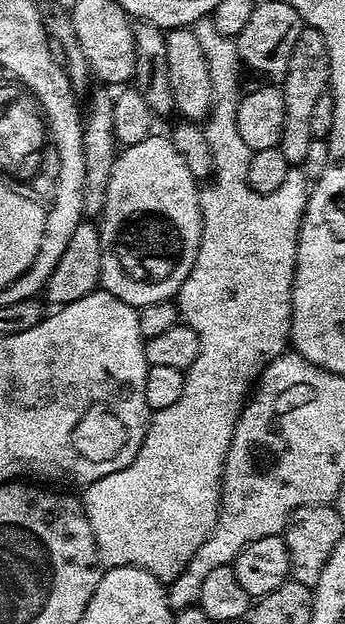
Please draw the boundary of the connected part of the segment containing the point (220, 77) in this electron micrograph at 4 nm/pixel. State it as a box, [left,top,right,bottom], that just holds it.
[80,17,311,585]

